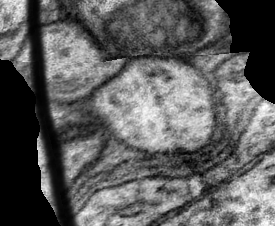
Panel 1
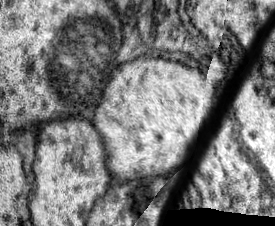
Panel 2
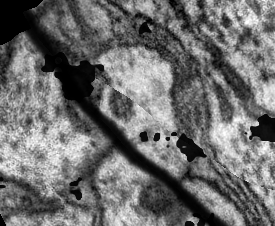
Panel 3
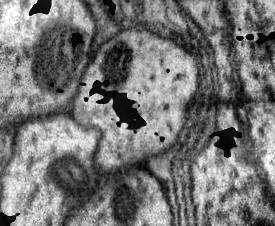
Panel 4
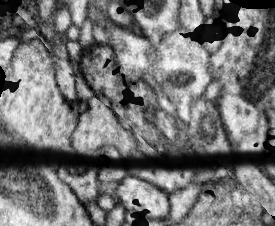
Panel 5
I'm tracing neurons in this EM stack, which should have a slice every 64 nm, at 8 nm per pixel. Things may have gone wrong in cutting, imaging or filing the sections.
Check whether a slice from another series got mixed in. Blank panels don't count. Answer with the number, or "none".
5

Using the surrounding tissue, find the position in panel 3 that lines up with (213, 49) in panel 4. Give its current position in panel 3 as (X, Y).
(175, 29)

